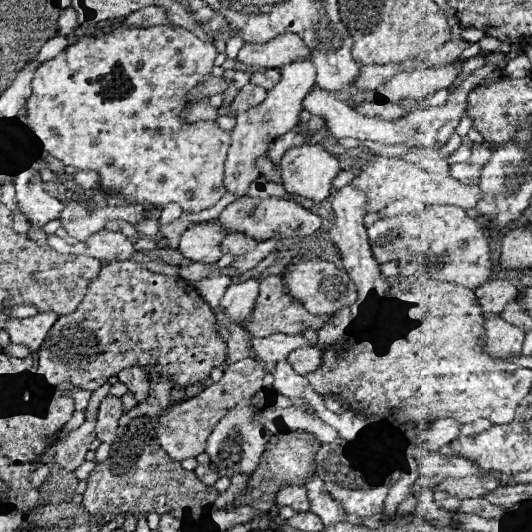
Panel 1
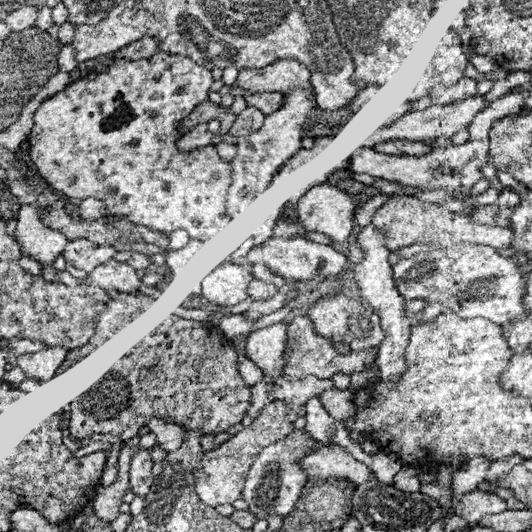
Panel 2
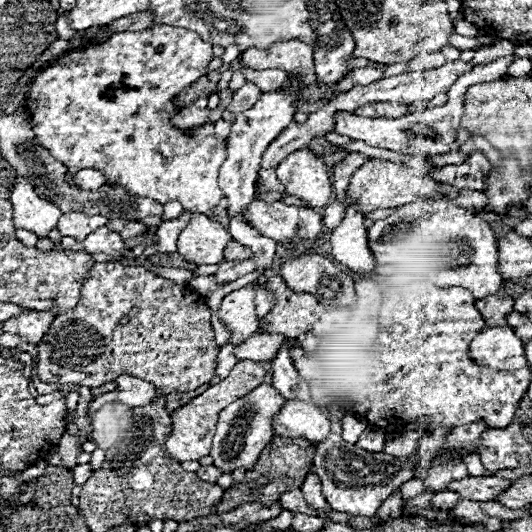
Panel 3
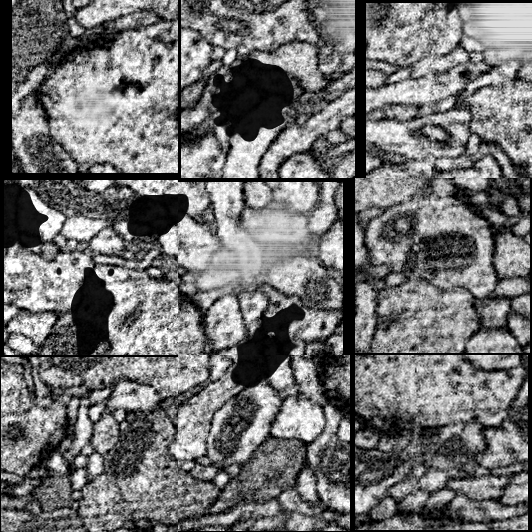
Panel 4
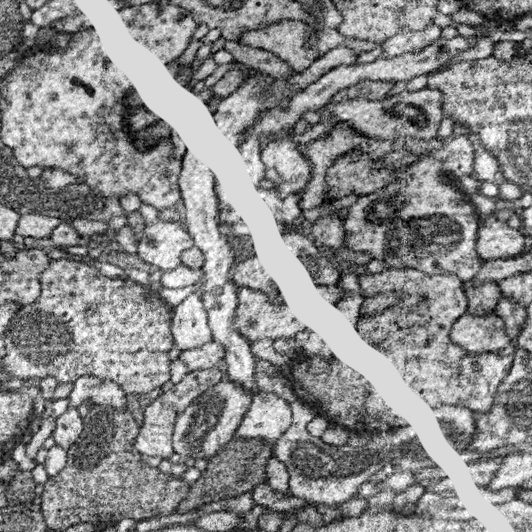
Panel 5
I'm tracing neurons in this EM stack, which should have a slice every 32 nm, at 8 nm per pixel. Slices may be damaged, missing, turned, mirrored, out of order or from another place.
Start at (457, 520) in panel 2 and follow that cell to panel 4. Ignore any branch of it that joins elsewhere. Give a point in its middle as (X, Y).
(399, 492)

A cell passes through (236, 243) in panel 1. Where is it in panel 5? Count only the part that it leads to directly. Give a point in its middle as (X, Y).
(194, 259)

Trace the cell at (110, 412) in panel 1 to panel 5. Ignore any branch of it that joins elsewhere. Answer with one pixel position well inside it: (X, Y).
(69, 427)

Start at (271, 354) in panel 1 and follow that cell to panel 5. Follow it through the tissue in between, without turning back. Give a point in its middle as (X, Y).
(197, 360)

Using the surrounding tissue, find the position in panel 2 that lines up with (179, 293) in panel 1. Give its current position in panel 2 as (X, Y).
(203, 335)

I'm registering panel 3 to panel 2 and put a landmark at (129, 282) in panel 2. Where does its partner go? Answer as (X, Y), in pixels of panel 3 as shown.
(119, 250)

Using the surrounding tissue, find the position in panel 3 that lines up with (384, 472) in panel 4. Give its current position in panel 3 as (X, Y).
(389, 474)

